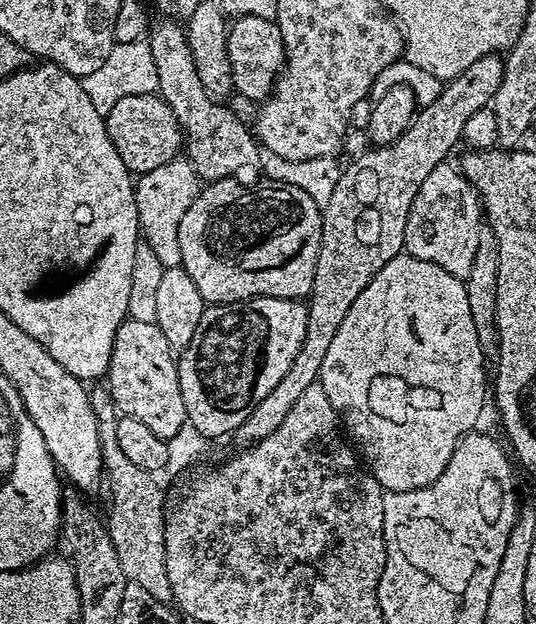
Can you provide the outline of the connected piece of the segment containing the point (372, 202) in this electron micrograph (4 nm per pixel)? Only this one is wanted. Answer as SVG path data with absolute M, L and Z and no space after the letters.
M494 54L479 58L479 62L473 62L463 70L461 76L448 81L442 87L439 98L435 102L424 105L414 115L409 123L409 129L395 142L384 146L370 147L370 152L365 152L354 164L344 165L343 171L338 175L335 182L335 190L331 190L331 198L323 205L321 213L321 241L319 242L319 262L315 262L315 278L313 279L313 290L307 297L307 334L303 334L303 346L299 354L295 354L295 362L287 369L287 374L283 374L282 380L275 385L275 390L251 410L247 422L239 426L231 433L231 440L237 446L248 446L258 444L267 434L273 434L279 430L279 425L287 414L295 406L295 401L307 391L307 386L318 383L323 358L327 358L327 349L331 346L331 341L335 339L335 333L339 331L339 326L343 326L343 318L347 318L347 310L351 310L351 305L355 303L355 298L363 294L367 282L391 262L391 258L402 255L405 246L405 227L407 226L407 214L411 214L411 206L415 202L415 194L419 194L419 186L423 186L427 174L435 170L435 166L446 163L450 159L449 151L456 144L462 143L461 135L463 126L467 126L467 121L471 119L471 114L478 110L490 107L493 103L495 90L499 90L499 84L503 82L505 69L500 55Z

